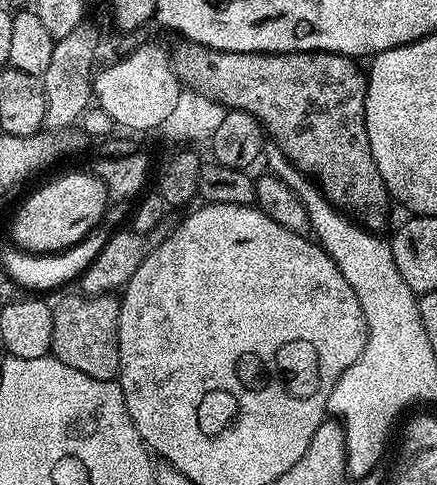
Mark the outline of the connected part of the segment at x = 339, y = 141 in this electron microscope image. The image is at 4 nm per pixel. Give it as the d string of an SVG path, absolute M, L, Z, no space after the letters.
M181 42L177 49L172 49L171 59L173 69L177 71L177 79L181 81L186 89L201 92L207 98L215 100L229 110L240 110L242 112L251 112L261 121L264 131L271 137L272 143L285 153L285 157L292 162L300 172L312 178L317 187L325 193L327 199L332 204L336 204L342 210L353 210L349 208L358 208L361 212L369 212L365 216L364 223L370 229L380 229L380 224L384 222L385 216L381 211L388 204L391 204L389 191L385 189L383 178L375 166L375 158L371 154L371 142L367 140L367 126L365 125L365 82L366 73L363 71L356 59L352 56L341 56L338 52L220 52L214 48L208 48L202 44L190 44Z

